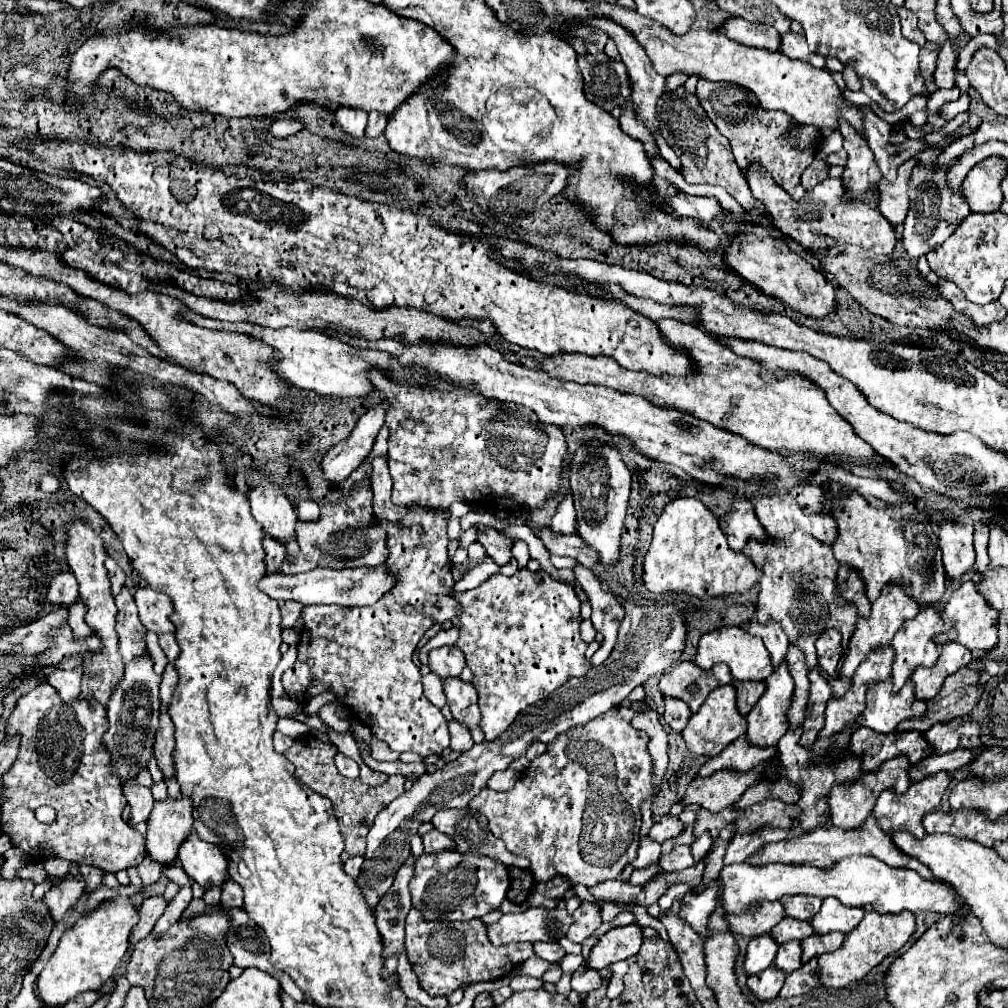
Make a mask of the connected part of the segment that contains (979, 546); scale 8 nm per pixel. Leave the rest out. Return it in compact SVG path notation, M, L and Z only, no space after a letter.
M978 525L974 531L974 549L976 549L976 565L978 569L986 569L988 565L988 529Z

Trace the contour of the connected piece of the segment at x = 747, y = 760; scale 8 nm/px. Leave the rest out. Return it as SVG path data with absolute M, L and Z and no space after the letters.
M746 737L736 739L730 743L720 755L710 757L698 771L698 777L710 777L712 773L730 769L730 771L752 771L756 765L772 759L776 749L760 749L746 741Z

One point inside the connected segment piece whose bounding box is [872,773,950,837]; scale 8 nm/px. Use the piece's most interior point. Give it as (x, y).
(894, 812)

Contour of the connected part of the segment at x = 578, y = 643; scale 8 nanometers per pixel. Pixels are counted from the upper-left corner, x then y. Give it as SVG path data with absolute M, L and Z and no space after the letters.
M524 567L512 577L492 575L480 587L458 593L456 599L464 607L456 647L462 649L466 665L474 673L472 685L478 691L482 713L480 727L488 741L500 737L522 709L592 667L584 657L588 643L580 637L580 599L572 585Z

